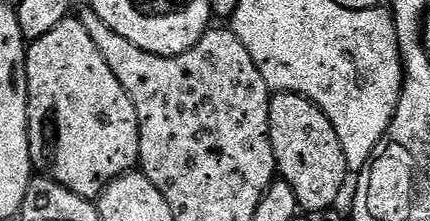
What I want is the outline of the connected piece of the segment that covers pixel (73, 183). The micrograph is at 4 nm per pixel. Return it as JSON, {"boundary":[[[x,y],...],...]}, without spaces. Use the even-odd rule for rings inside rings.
{"boundary":[[[74,16],[66,18],[48,36],[40,36],[27,45],[26,79],[30,164],[39,175],[49,175],[64,188],[76,192],[76,196],[97,200],[108,184],[139,165],[140,124],[136,108],[81,20]]]}

